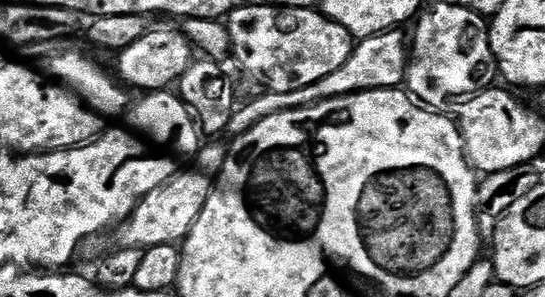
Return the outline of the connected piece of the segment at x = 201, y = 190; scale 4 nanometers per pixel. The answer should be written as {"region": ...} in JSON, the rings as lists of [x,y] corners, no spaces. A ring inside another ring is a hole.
{"region":[[[206,145],[199,148],[192,164],[194,169],[183,168],[174,174],[174,178],[149,193],[134,212],[117,226],[118,245],[136,250],[148,250],[154,245],[175,245],[185,242],[190,228],[196,223],[204,203],[208,203],[216,178],[222,172],[228,149],[223,145]]]}

